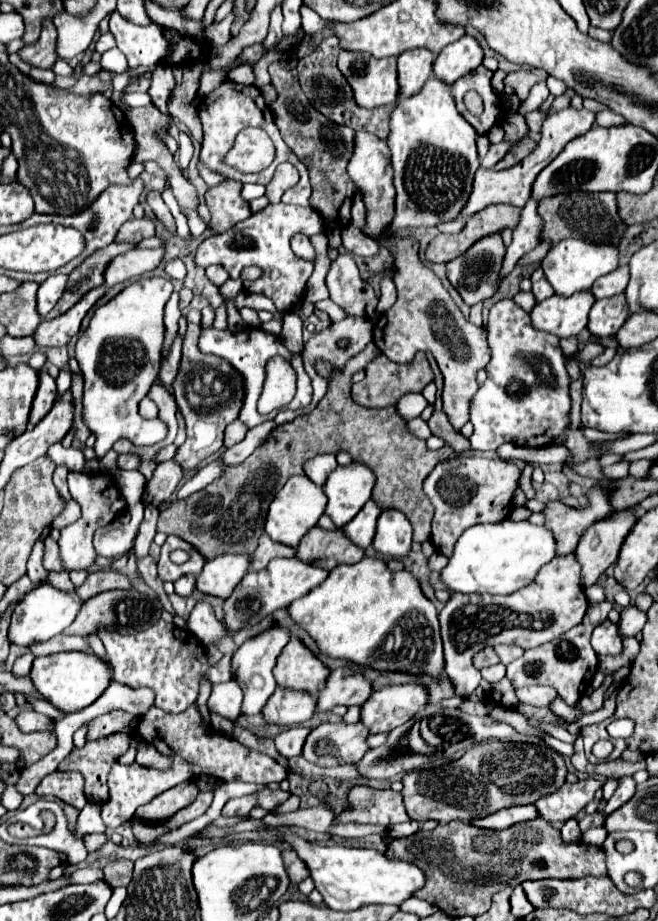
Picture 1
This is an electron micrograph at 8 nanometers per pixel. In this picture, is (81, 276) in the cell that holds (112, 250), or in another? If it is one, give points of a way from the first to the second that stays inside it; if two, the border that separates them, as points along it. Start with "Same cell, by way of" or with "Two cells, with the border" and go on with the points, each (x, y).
Same cell, by way of (95, 259)

